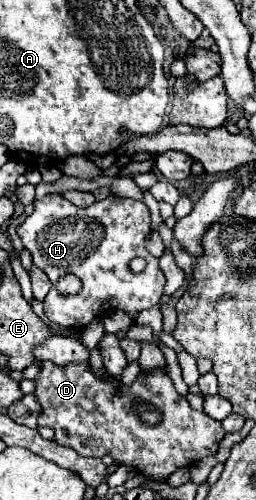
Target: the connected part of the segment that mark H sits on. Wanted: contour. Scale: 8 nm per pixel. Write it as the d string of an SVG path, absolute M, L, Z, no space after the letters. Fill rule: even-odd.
M51 193L33 201L33 213L17 227L23 247L31 253L33 265L39 267L55 285L59 277L71 273L83 283L77 295L63 295L51 289L45 297L45 313L51 323L61 329L83 329L107 311L119 309L133 321L139 311L155 307L163 297L165 275L159 261L145 249L145 237L151 233L151 215L145 203L110 194L91 207L75 207L61 193ZM133 257L147 259L143 273L133 273L129 261Z

